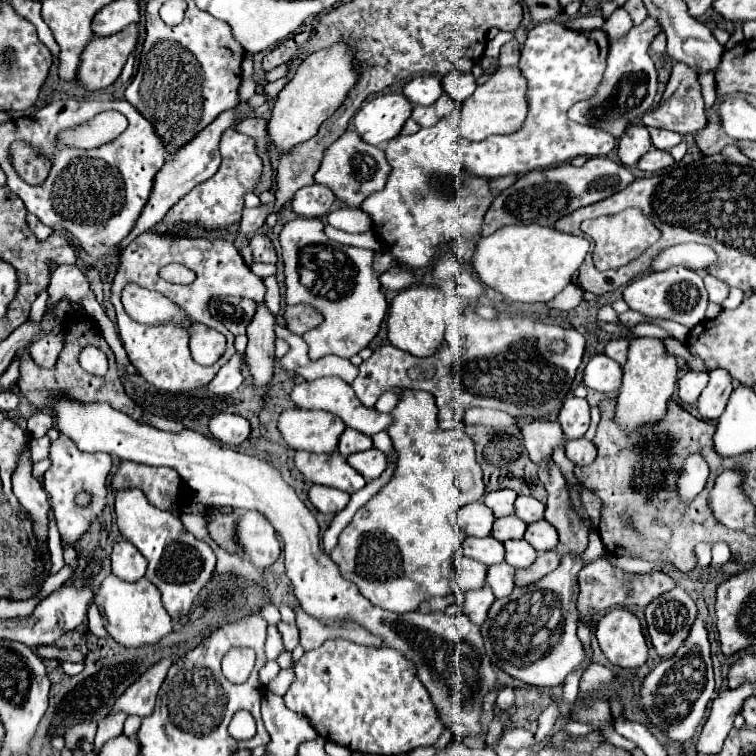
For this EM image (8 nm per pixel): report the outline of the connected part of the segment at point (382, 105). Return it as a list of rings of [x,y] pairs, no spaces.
[[[401,92],[383,94],[365,102],[355,114],[353,124],[365,142],[377,146],[393,140],[401,132],[411,110],[413,104]]]

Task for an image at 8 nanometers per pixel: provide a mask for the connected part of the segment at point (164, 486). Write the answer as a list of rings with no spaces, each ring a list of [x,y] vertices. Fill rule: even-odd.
[[[121,460],[111,476],[110,487],[118,492],[128,488],[139,488],[153,506],[169,510],[171,504],[183,500],[185,486],[173,468],[145,466],[137,462]]]

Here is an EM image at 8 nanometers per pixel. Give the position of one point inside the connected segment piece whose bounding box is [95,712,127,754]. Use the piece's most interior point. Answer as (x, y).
(111, 726)

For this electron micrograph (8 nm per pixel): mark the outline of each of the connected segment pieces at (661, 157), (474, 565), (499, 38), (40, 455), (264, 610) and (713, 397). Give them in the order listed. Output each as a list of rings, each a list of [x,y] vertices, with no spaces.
[[[651,148],[645,156],[641,156],[641,160],[637,162],[637,168],[647,172],[647,174],[653,174],[653,172],[669,168],[673,164],[675,164],[675,160],[673,160],[673,156],[669,152],[659,150],[659,148]]]
[[[461,552],[455,554],[455,564],[457,564],[457,584],[459,590],[467,592],[467,590],[477,590],[485,586],[485,576],[487,576],[487,566],[481,562],[475,562],[467,556],[463,556]]]
[[[499,32],[493,40],[489,40],[489,42],[487,42],[487,48],[485,48],[483,56],[487,56],[487,58],[497,58],[499,48],[501,48],[505,42],[513,40],[513,38],[515,38],[515,36],[513,36],[513,32]]]
[[[47,436],[31,439],[30,450],[32,462],[37,463],[46,459],[48,457],[51,444],[52,441]]]
[[[263,604],[261,608],[259,608],[259,614],[269,622],[269,624],[277,624],[279,622],[279,610],[273,606],[273,604]]]
[[[723,368],[711,370],[709,384],[705,386],[705,390],[701,392],[699,402],[697,402],[701,416],[715,422],[723,414],[731,390],[733,390],[733,378],[729,376],[729,372],[725,372]]]

